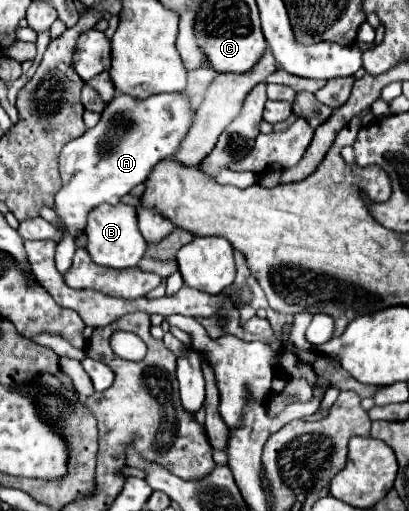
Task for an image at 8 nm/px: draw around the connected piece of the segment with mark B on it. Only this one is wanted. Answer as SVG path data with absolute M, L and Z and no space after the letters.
M101 204L97 208L93 208L89 212L89 220L87 220L87 252L91 254L93 262L101 264L101 266L109 266L109 268L131 268L137 266L141 256L145 254L147 242L139 232L139 224L137 224L137 208L127 206L127 204Z

